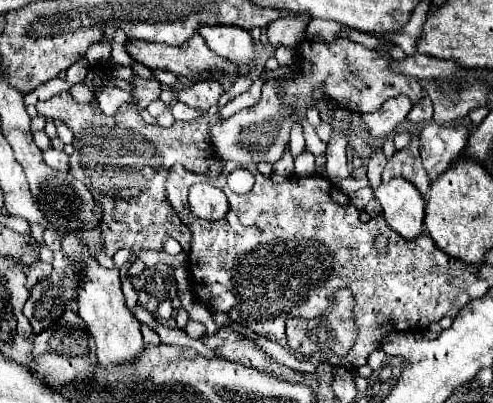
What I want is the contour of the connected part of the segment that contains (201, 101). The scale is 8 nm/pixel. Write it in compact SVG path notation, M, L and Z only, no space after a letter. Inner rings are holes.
M203 81L203 83L195 83L191 87L181 89L177 99L187 103L193 109L207 111L209 107L213 107L219 101L221 93L223 93L223 87L217 81Z

